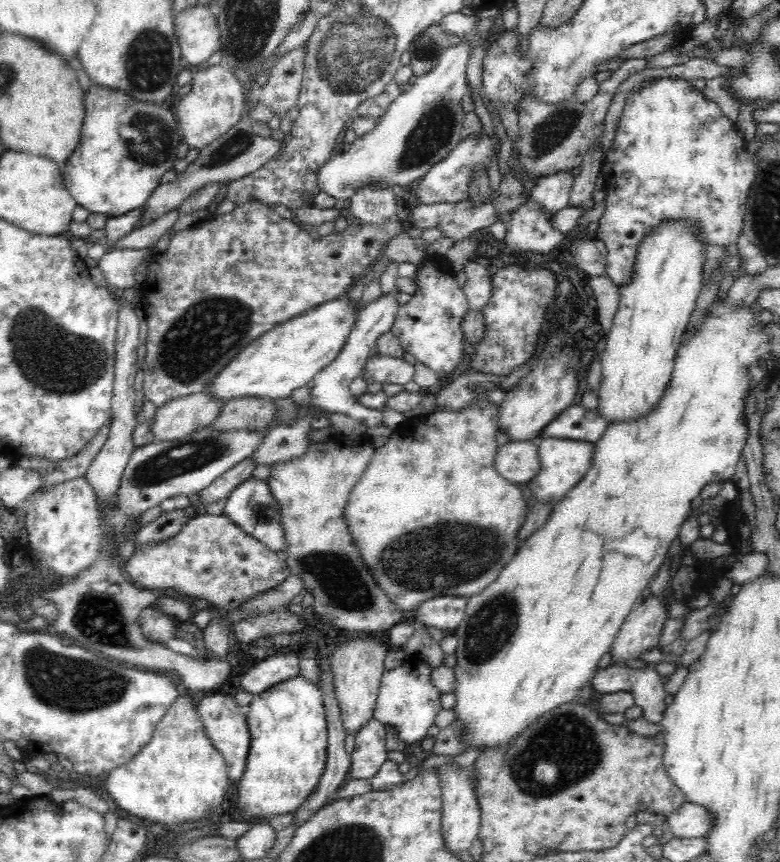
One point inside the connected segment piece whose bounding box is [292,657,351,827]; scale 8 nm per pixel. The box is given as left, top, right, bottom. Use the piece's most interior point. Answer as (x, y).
(334, 776)

